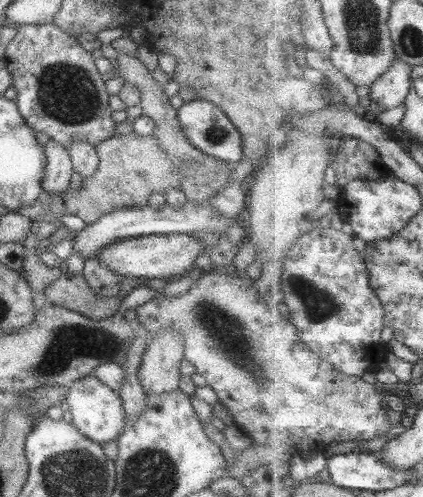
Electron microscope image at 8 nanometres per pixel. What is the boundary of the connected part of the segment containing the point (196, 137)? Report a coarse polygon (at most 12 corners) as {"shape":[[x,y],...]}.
{"shape":[[196,98],[176,116],[196,150],[224,163],[242,138],[218,106]]}

